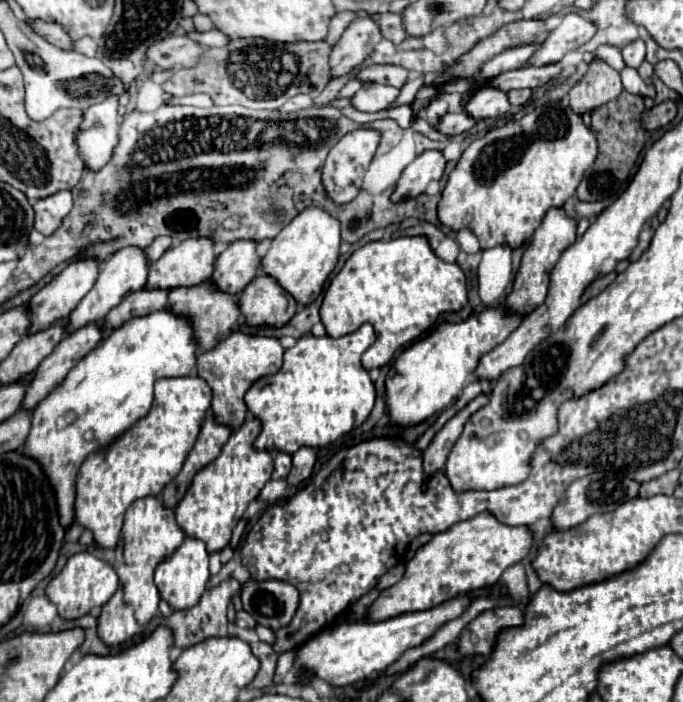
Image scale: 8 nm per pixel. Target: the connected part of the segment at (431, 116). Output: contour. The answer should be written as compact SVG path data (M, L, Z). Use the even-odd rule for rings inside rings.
M443 96L433 98L433 100L429 102L429 106L427 106L427 122L429 122L429 124L437 124L439 118L441 118L445 112L447 112L447 102L445 102L445 98L443 98Z

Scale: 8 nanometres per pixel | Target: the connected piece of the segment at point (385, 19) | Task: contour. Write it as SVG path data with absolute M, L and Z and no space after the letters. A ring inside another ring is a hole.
M379 14L379 24L381 24L381 34L391 40L393 44L399 44L407 38L407 30L403 28L403 16L401 14Z

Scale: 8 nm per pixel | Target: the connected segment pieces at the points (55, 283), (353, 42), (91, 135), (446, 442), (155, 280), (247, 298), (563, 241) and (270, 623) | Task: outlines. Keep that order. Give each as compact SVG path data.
M85 258L85 260L75 260L71 262L63 272L59 272L45 288L41 288L31 300L29 300L29 306L31 306L31 330L29 332L35 332L35 330L43 330L47 326L51 326L51 322L55 322L55 318L65 318L69 316L75 306L81 302L81 298L93 288L93 284L97 282L97 276L99 276L99 266L101 262L97 258Z
M371 16L355 18L341 40L333 46L333 52L329 56L331 74L343 76L351 68L359 66L381 40L383 36L379 34L379 26L375 26L375 20Z
M107 98L105 102L85 110L77 134L77 144L83 162L91 170L103 168L111 160L113 148L117 146L117 136L119 136L117 102L119 98Z
M491 390L481 392L477 398L473 398L465 408L461 408L431 440L431 444L427 446L427 450L423 452L423 470L425 474L433 474L437 470L445 468L447 456L455 444L455 440L459 438L459 434L463 432L463 426L467 422L467 418L471 418L471 414L475 414L475 410L483 408L491 398Z
M201 236L183 240L179 246L169 248L159 262L149 268L149 280L145 288L163 286L195 286L205 282L215 270L215 240Z
M261 272L241 292L239 308L249 326L283 326L297 312L297 300L273 276Z
M551 208L545 214L541 226L535 230L533 240L531 240L531 244L527 246L527 250L521 258L519 272L515 276L515 282L513 282L513 292L507 296L505 306L509 310L521 312L521 314L529 314L533 308L537 308L547 296L551 270L555 268L555 264L557 264L559 256L563 254L563 250L567 250L575 240L577 240L577 220L573 216L569 216L565 212L565 208Z
M253 580L241 586L243 610L249 612L257 624L267 628L287 626L297 610L299 592L295 586L281 580Z

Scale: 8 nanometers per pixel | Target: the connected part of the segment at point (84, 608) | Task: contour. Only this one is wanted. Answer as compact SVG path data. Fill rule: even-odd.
M79 552L73 554L67 560L65 568L47 584L47 598L57 606L61 618L73 620L89 614L95 606L103 606L113 596L117 586L119 578L109 562L93 556L91 552Z

